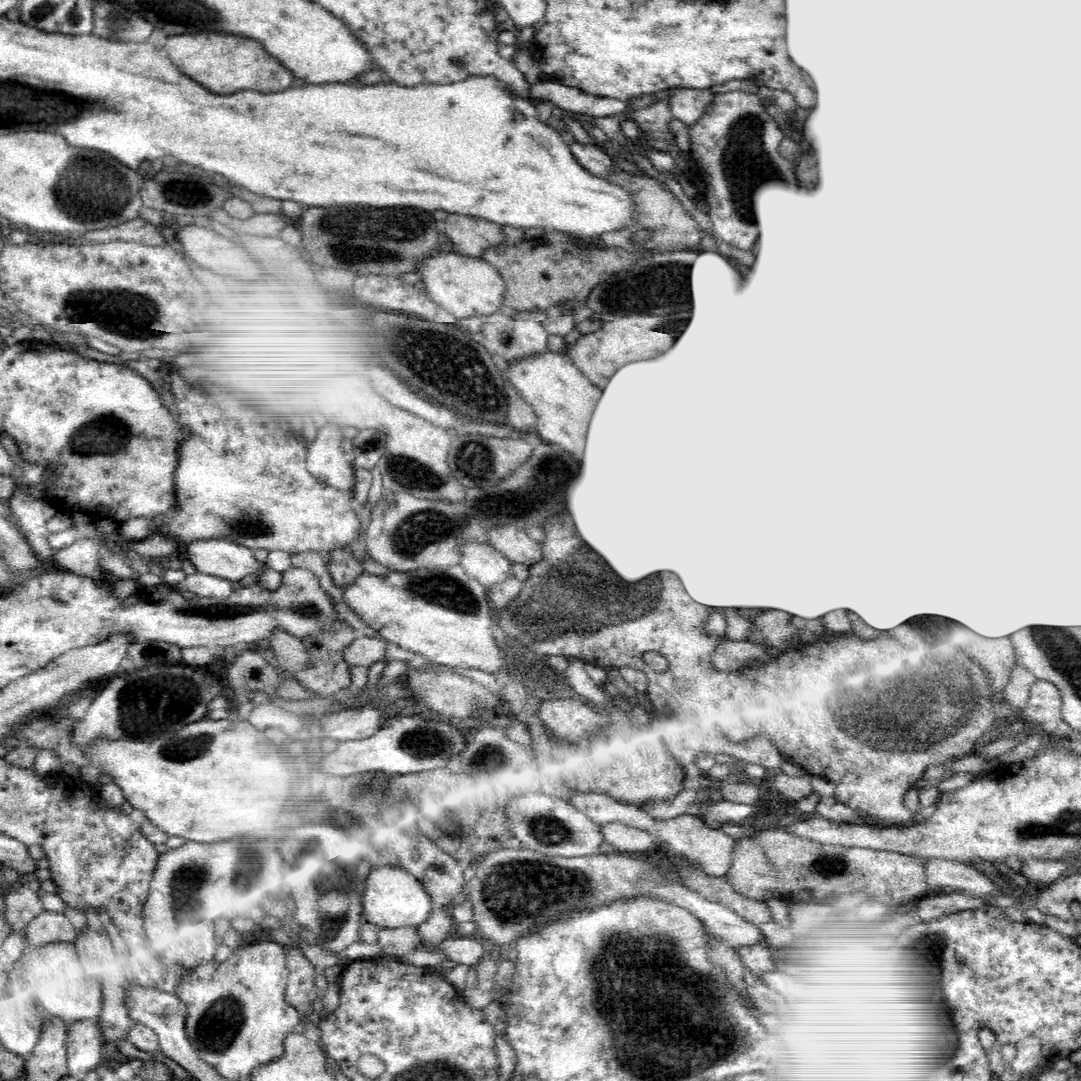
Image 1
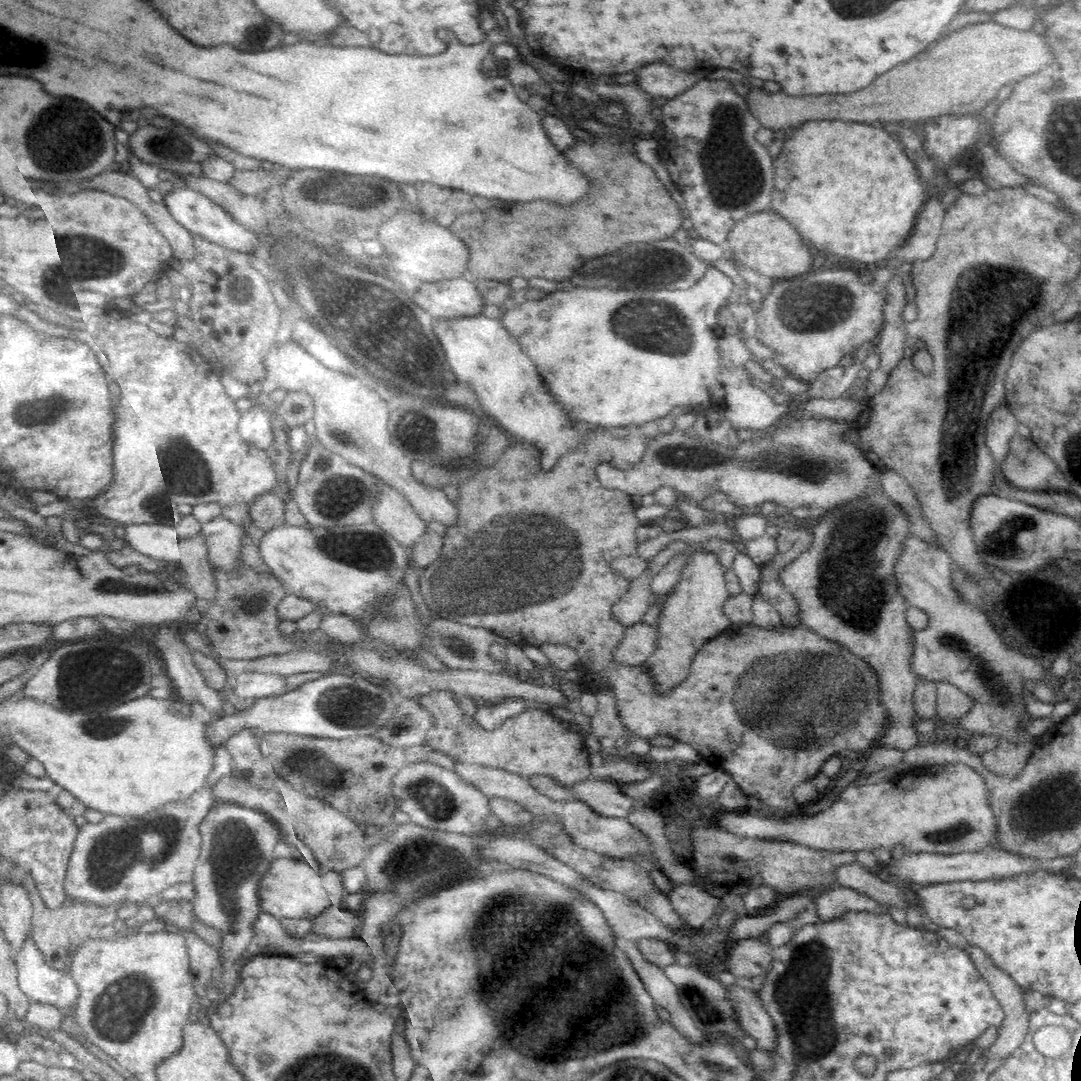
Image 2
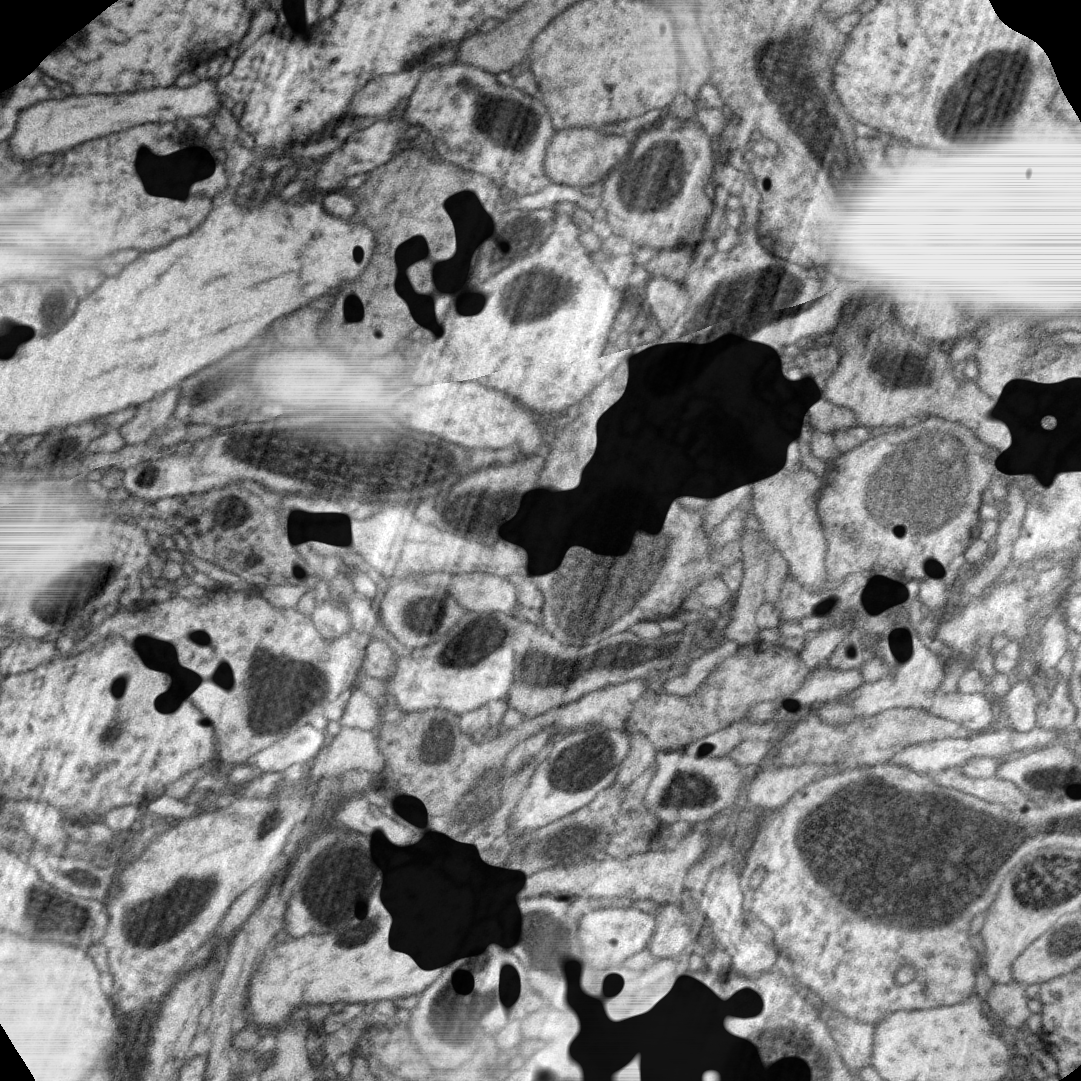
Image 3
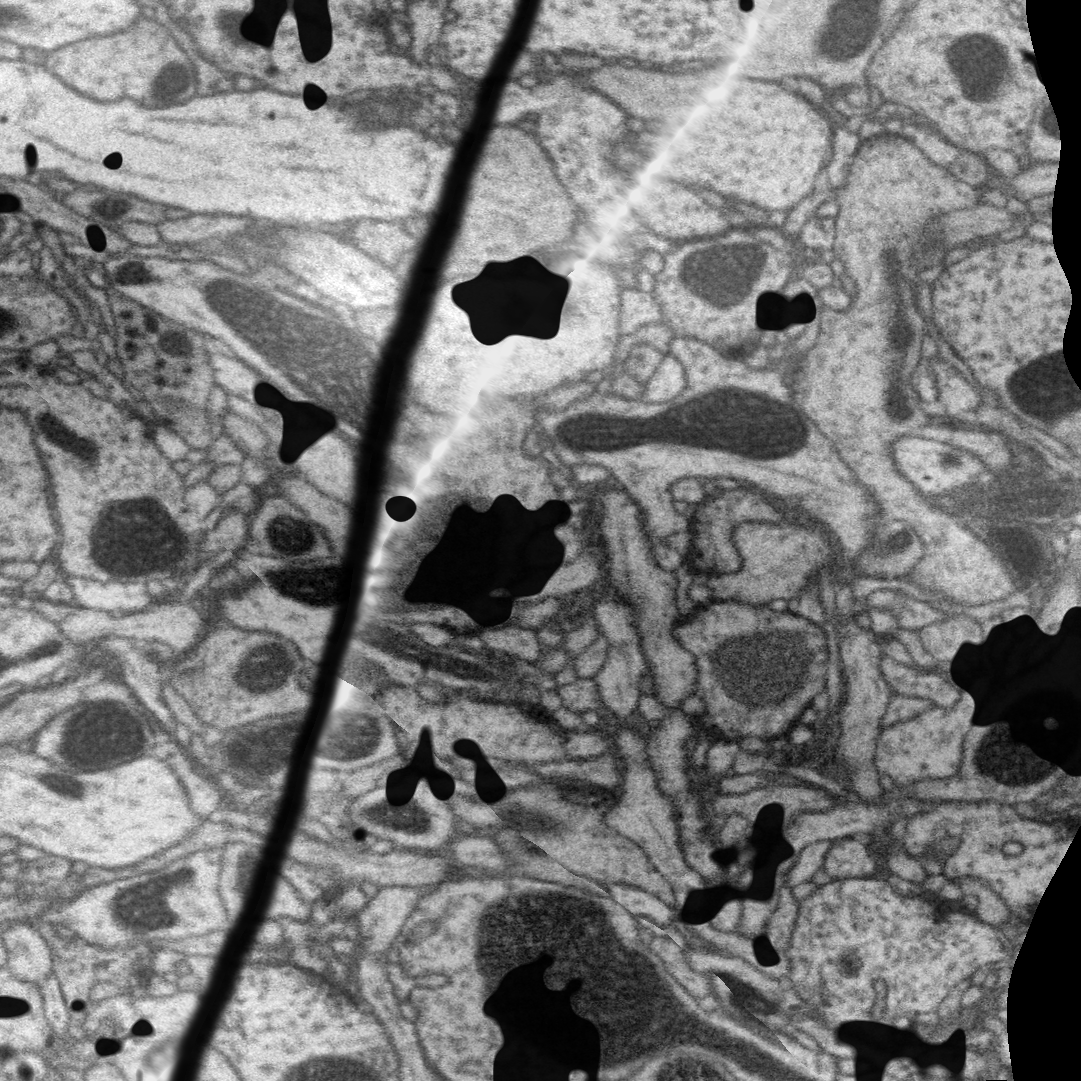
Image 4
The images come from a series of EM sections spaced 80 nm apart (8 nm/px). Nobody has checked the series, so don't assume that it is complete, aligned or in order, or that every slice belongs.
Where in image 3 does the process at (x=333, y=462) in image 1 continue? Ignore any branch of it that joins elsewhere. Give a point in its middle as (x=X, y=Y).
(x=331, y=621)

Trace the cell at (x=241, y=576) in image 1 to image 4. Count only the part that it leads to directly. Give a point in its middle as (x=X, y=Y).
(x=108, y=597)

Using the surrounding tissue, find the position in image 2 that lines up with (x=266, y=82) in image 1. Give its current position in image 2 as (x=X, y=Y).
(x=250, y=40)

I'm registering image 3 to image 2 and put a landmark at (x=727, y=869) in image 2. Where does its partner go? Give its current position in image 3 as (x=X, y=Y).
(x=972, y=659)

